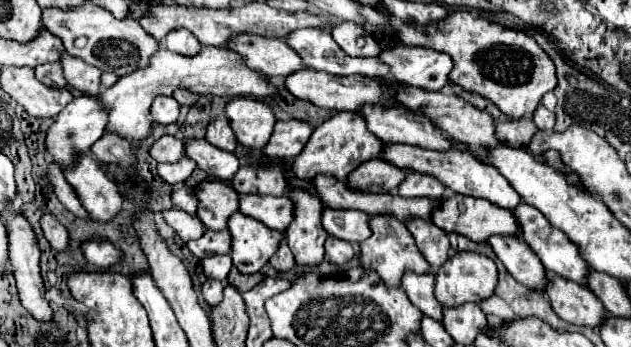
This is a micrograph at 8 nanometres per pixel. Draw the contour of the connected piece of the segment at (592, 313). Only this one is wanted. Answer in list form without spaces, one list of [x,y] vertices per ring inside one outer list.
[[[551,275],[551,283],[547,285],[547,295],[551,299],[553,311],[563,321],[569,321],[573,325],[601,327],[609,317],[603,303],[597,299],[597,295],[593,295],[593,291],[569,279]]]

